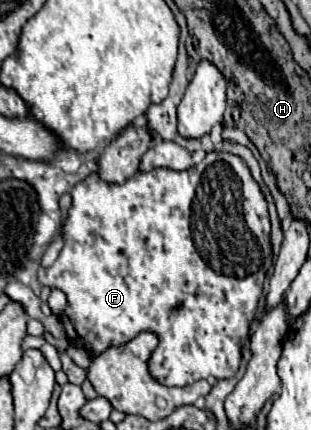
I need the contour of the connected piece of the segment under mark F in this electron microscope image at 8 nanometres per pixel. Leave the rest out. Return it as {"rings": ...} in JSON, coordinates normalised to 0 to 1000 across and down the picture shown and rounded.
{"rings":[[[678,351],[666,356],[633,384],[588,393],[588,398],[556,398],[531,388],[505,388],[486,398],[441,398],[428,412],[415,412],[389,430],[363,430],[331,421],[312,402],[286,407],[273,421],[248,426],[228,444],[235,477],[222,486],[222,505],[209,519],[209,570],[183,598],[183,607],[145,630],[138,621],[125,626],[125,653],[132,663],[183,667],[215,686],[215,719],[209,733],[196,737],[196,751],[209,760],[215,788],[248,802],[280,812],[299,830],[325,826],[350,807],[383,807],[441,784],[453,770],[492,770],[511,788],[511,802],[498,807],[498,863],[479,863],[479,872],[511,886],[518,895],[563,895],[563,900],[595,900],[627,891],[633,881],[666,881],[666,877],[698,877],[698,881],[730,881],[749,877],[775,849],[781,835],[781,807],[801,784],[801,760],[820,742],[826,714],[833,714],[833,691],[846,681],[846,653],[852,635],[871,616],[871,519],[865,519],[865,495],[859,495],[859,467],[852,453],[833,435],[833,426],[807,412],[801,388],[788,374],[749,356],[711,356],[711,351]]]}

